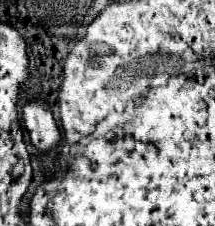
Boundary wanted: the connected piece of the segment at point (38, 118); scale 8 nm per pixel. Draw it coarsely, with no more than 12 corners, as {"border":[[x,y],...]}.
{"border":[[45,101],[23,107],[23,123],[41,153],[59,145],[61,133]]}

